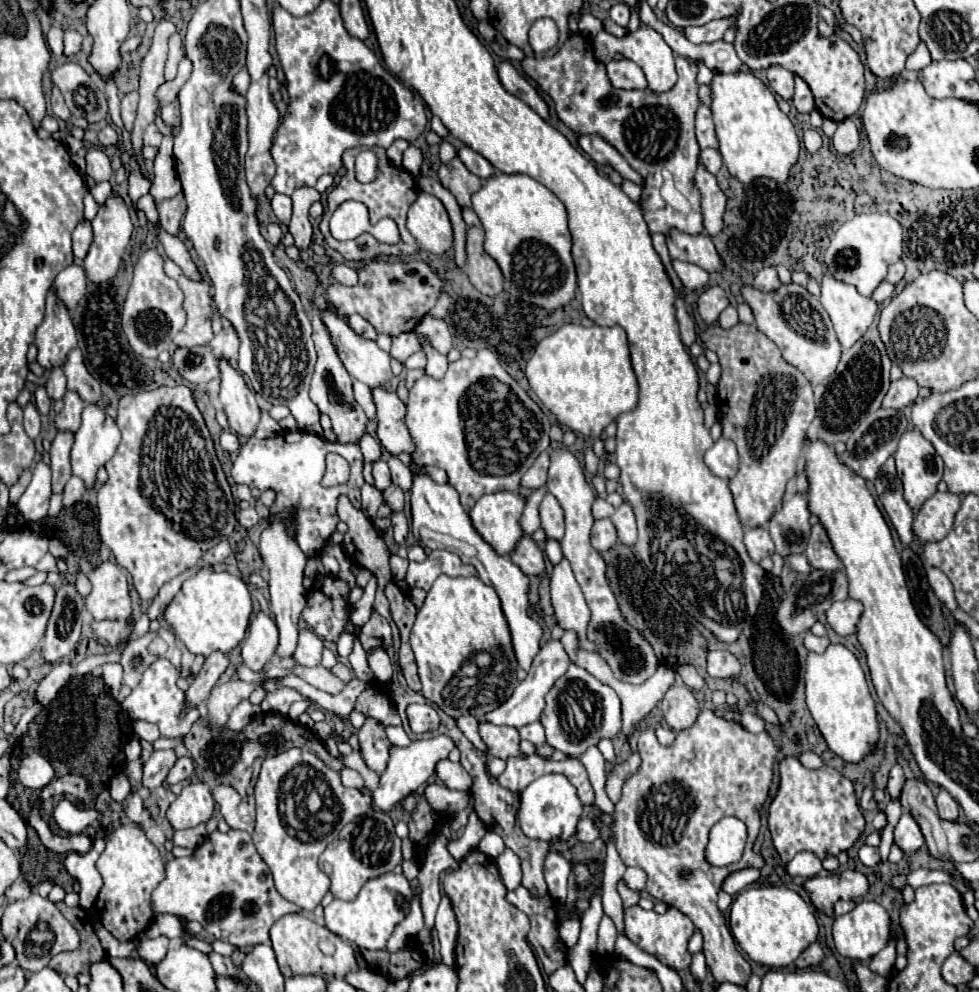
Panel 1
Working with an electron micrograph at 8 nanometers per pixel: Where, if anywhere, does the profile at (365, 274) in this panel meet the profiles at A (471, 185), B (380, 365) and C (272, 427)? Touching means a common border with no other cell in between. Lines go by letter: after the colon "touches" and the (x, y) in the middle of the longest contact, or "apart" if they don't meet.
A: apart
B: touches (337, 313)
C: apart

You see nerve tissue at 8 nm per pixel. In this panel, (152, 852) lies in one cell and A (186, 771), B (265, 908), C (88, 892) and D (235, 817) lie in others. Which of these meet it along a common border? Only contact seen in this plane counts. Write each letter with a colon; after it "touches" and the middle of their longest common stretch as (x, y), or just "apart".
A: apart
B: touches (156, 887)
C: touches (99, 871)
D: apart

